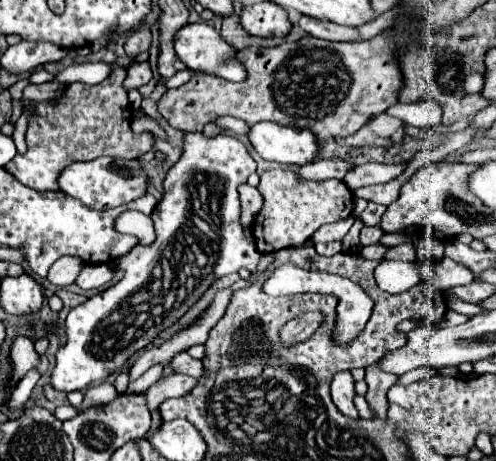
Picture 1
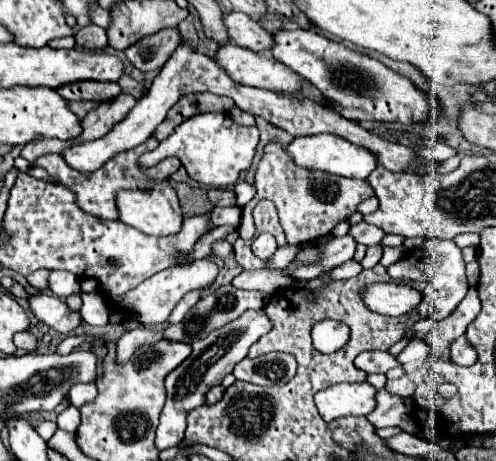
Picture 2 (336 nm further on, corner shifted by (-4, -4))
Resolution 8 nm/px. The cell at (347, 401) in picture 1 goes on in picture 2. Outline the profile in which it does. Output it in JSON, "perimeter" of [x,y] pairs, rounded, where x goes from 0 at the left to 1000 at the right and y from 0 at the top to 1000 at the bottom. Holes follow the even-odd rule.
{"perimeter":[[[744,829],[675,833],[643,846],[635,876],[659,915],[688,902],[740,902],[756,885],[756,850]]]}

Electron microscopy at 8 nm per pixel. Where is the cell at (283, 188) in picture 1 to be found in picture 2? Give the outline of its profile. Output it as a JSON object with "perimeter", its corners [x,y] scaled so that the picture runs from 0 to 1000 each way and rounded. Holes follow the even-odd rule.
{"perimeter":[[[558,308],[534,317],[534,338],[522,351],[510,403],[518,408],[518,421],[506,438],[498,438],[490,447],[482,512],[490,521],[510,521],[510,512],[518,508],[518,495],[514,495],[514,482],[506,469],[510,447],[522,434],[546,434],[563,460],[563,477],[567,477],[567,490],[575,499],[579,525],[595,529],[595,534],[667,508],[667,499],[683,482],[704,477],[720,460],[720,447],[732,434],[752,425],[752,412],[736,390],[720,395],[712,386],[663,382],[651,373],[627,373],[627,369],[595,360],[587,351],[587,343],[579,338],[579,330],[571,325],[571,317]]]}

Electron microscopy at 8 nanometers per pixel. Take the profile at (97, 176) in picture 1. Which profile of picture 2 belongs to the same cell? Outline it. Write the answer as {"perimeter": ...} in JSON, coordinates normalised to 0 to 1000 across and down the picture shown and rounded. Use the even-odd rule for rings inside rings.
{"perimeter":[[[304,390],[304,408],[288,412],[240,412],[240,421],[232,425],[232,447],[236,447],[236,464],[244,482],[304,508],[304,512],[337,512],[337,508],[357,508],[369,482],[369,464],[365,464],[365,447],[357,434],[353,412],[341,403],[341,395],[313,395]]]}

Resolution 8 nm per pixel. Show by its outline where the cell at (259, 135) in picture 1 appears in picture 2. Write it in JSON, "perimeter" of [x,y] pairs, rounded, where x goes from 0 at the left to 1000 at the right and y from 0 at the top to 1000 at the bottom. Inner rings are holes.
{"perimeter":[[[635,291],[635,295],[603,295],[595,299],[587,312],[575,317],[579,334],[587,338],[587,347],[619,369],[643,369],[643,373],[659,373],[659,377],[679,377],[679,382],[700,382],[700,386],[740,386],[756,360],[760,360],[760,343],[728,321],[708,312],[696,299],[671,295],[671,291]]]}

